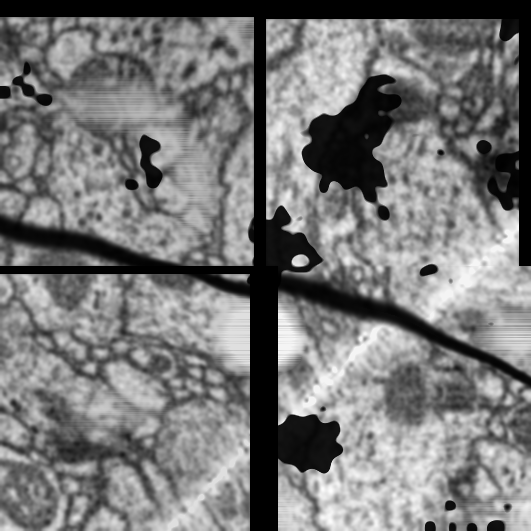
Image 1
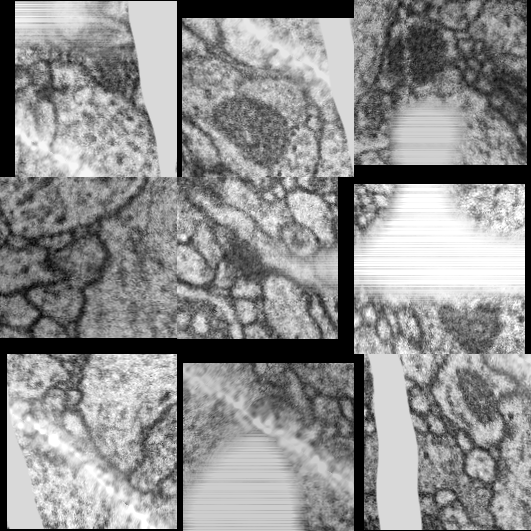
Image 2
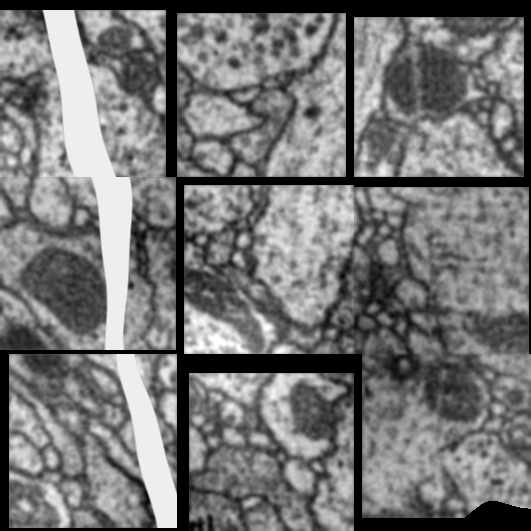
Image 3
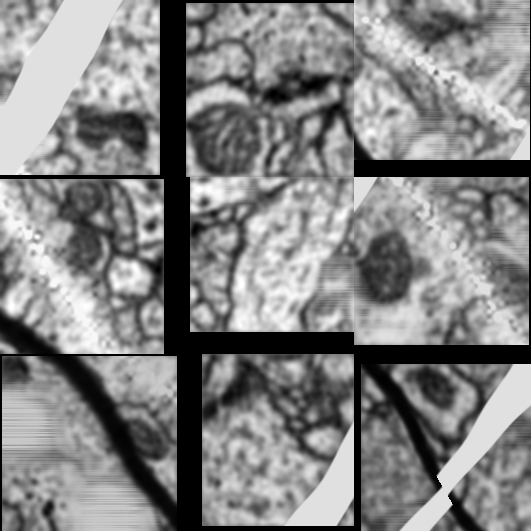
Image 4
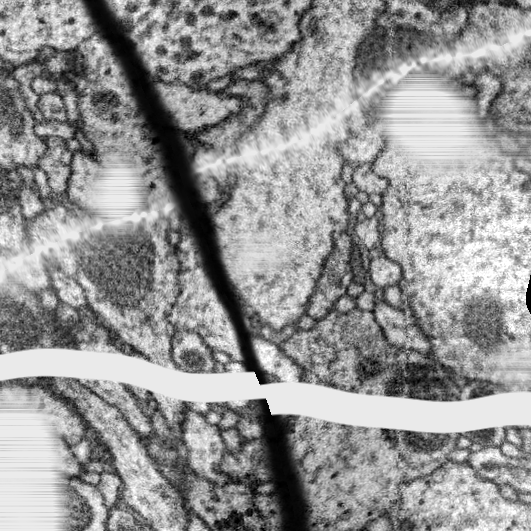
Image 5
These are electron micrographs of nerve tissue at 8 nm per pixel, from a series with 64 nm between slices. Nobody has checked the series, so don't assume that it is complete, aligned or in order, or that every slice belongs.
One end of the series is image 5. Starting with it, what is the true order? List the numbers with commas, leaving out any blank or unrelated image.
5, 3, 2, 1, 4

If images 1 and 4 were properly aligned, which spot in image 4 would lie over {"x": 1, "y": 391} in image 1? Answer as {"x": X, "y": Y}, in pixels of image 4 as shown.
{"x": 238, "y": 27}

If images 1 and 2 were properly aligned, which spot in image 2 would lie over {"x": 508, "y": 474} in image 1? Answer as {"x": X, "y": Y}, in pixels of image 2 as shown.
{"x": 325, "y": 512}

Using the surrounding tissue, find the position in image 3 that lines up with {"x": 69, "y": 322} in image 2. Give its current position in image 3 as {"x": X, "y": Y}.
{"x": 255, "y": 167}

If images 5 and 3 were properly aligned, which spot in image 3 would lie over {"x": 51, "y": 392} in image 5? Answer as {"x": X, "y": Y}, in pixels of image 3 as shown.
{"x": 18, "y": 393}

